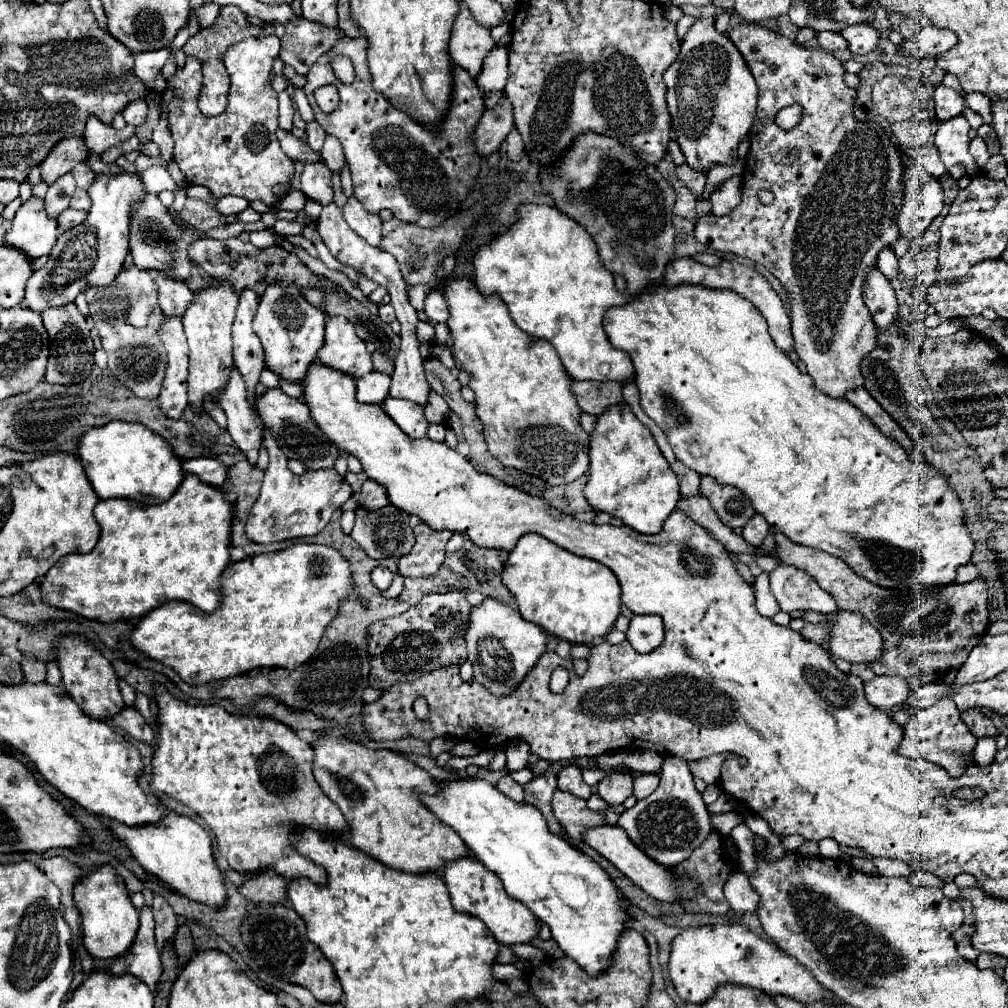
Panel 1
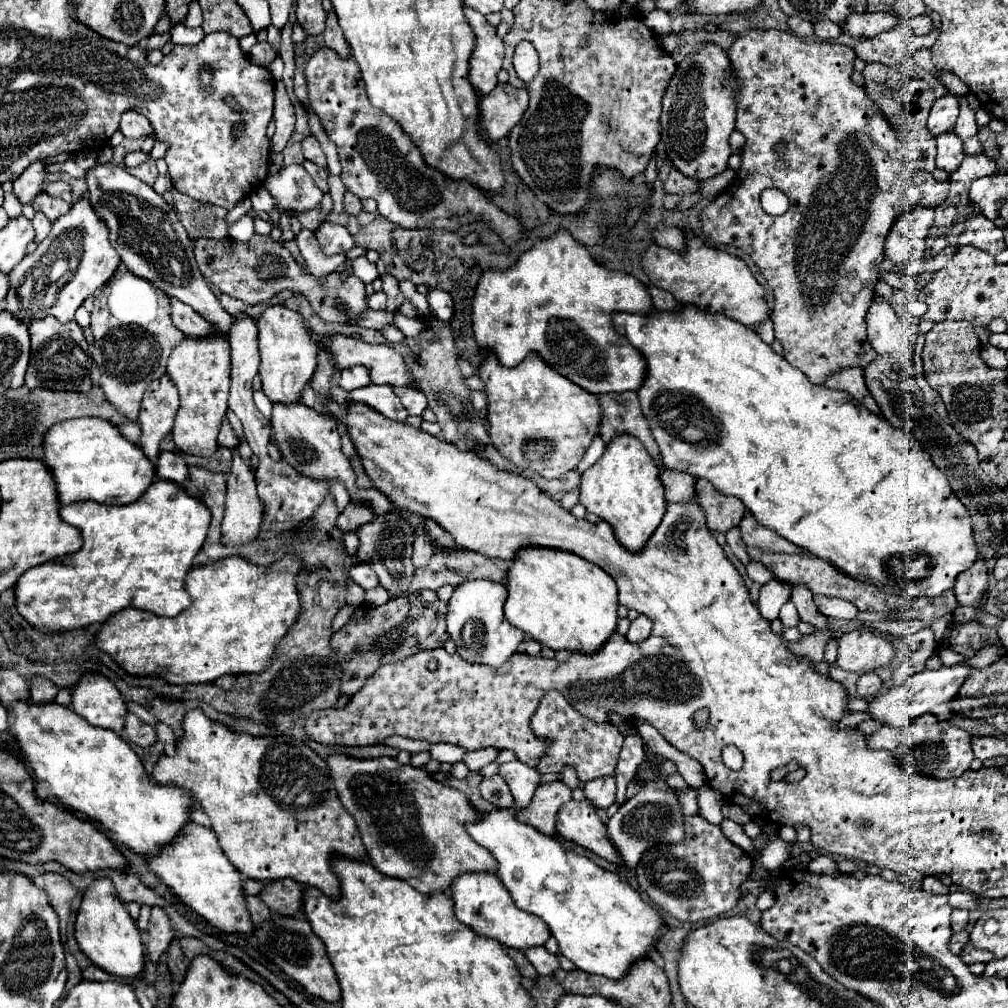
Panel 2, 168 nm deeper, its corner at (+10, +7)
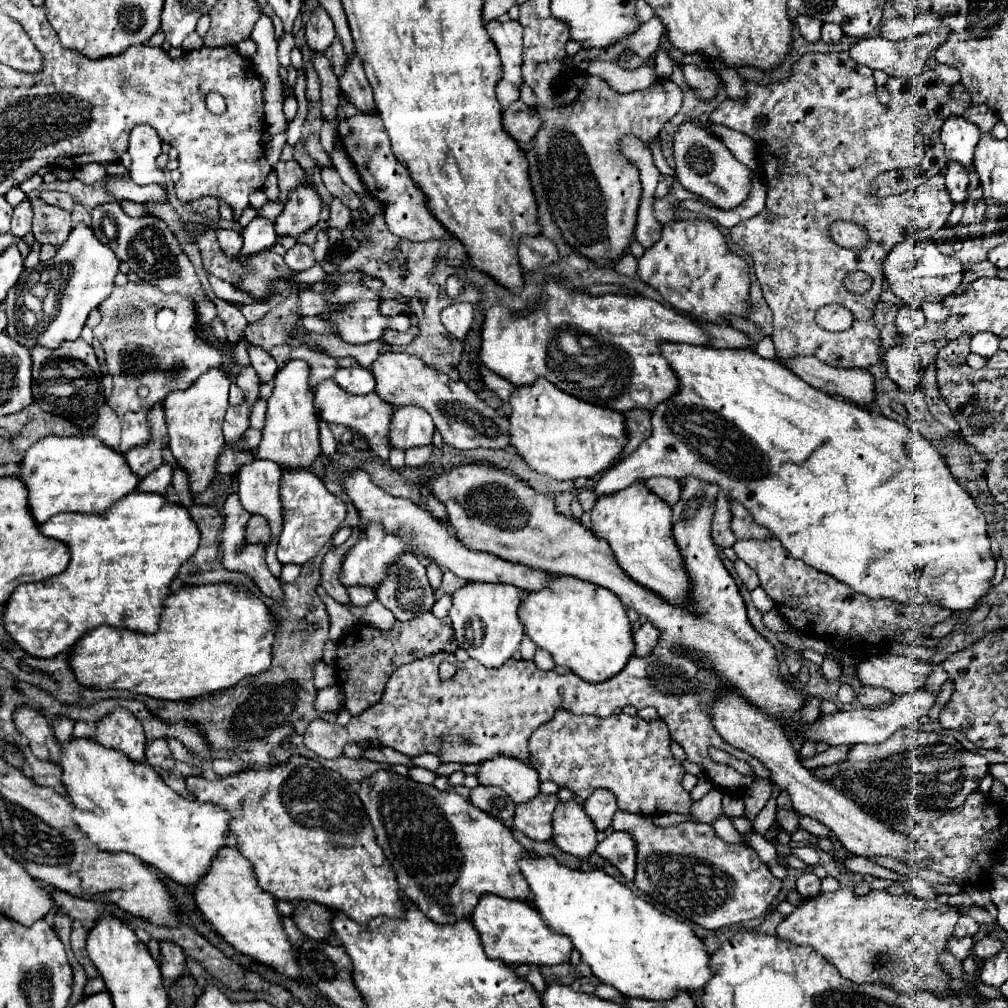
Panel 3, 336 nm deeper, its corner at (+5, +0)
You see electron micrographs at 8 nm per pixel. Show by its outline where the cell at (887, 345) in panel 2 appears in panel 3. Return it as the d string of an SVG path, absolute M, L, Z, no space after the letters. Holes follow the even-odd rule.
M896 344L890 346L884 354L884 364L888 370L888 376L906 392L910 392L920 382L920 356L914 346L908 344Z

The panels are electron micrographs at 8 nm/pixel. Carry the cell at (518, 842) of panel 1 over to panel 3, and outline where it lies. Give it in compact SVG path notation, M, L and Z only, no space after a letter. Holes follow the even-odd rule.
M536 854L520 858L518 866L530 886L530 902L540 914L540 918L552 932L570 938L574 950L580 952L582 962L590 966L592 976L596 976L600 982L614 986L628 998L668 1000L674 996L676 990L702 990L704 984L710 980L712 970L708 968L708 952L704 950L700 938L692 932L692 928L684 922L678 922L662 914L606 872L572 870L560 864L554 856Z

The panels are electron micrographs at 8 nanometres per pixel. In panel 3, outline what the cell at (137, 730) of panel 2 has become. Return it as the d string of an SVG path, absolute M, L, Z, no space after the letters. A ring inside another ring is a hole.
M156 738L156 740L150 740L146 744L144 762L150 766L160 766L160 768L172 768L174 766L174 758L172 758L164 738Z

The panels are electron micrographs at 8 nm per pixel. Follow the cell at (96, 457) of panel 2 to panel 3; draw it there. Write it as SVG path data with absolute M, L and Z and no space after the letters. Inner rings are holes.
M84 434L84 436L48 436L44 440L38 440L22 460L20 480L28 482L28 502L30 502L34 520L38 520L38 524L44 524L48 518L60 512L96 514L96 512L108 510L110 506L114 506L116 502L120 502L124 496L128 496L138 488L140 476L136 476L128 468L124 454L102 444L96 436Z

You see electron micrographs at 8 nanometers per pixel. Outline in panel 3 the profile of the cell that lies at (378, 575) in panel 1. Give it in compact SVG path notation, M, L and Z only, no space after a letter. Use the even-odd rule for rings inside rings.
M352 586L350 588L350 602L356 606L366 606L372 600L376 600L376 590L364 588L364 586Z

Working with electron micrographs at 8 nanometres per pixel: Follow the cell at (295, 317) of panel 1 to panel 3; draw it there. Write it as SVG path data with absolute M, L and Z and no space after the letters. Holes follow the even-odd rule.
M288 360L282 368L278 368L272 384L274 390L268 398L266 426L258 446L258 458L274 460L284 468L306 468L306 464L312 462L320 450L318 416L310 386L310 366L304 360Z

